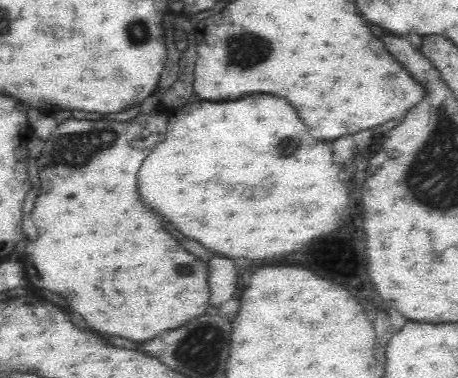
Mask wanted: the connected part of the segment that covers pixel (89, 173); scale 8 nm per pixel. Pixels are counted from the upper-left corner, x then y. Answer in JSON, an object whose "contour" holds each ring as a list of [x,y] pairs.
{"contour":[[[153,117],[117,123],[115,131],[101,129],[101,121],[63,121],[45,141],[37,159],[41,177],[41,191],[33,207],[37,239],[25,247],[23,259],[19,259],[24,270],[29,272],[27,267],[31,267],[37,273],[26,281],[61,295],[73,311],[85,317],[89,327],[137,343],[177,329],[209,307],[205,263],[185,253],[169,233],[139,233],[161,231],[155,215],[137,197],[135,175],[141,161],[165,137],[165,129],[167,119]]]}

